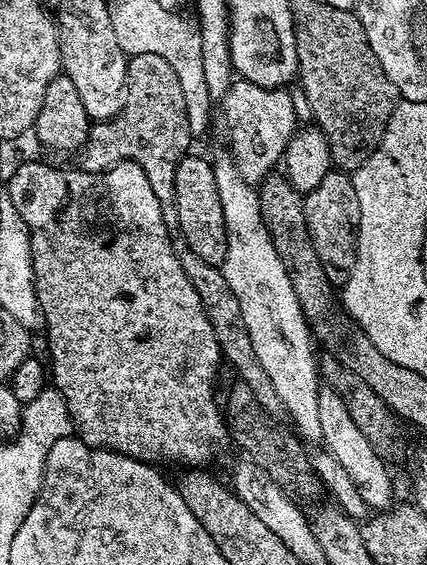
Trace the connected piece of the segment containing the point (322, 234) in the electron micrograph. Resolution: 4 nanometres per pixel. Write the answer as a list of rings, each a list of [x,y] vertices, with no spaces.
[[[329,171],[326,179],[322,179],[322,183],[318,183],[318,187],[314,187],[314,191],[303,194],[303,199],[304,222],[320,262],[332,271],[335,271],[335,269],[341,269],[341,271],[351,269],[356,258],[356,232],[360,226],[358,194],[354,191],[354,183],[351,176],[343,171]]]

